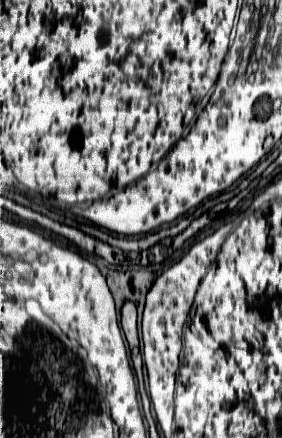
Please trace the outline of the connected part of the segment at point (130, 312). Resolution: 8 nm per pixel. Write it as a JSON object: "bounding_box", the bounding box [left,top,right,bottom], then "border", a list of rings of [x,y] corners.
{"bounding_box":[120,301,138,349],"border":[[[124,301],[120,311],[120,323],[126,335],[130,349],[138,349],[138,329],[136,329],[136,305],[132,301]]]}

